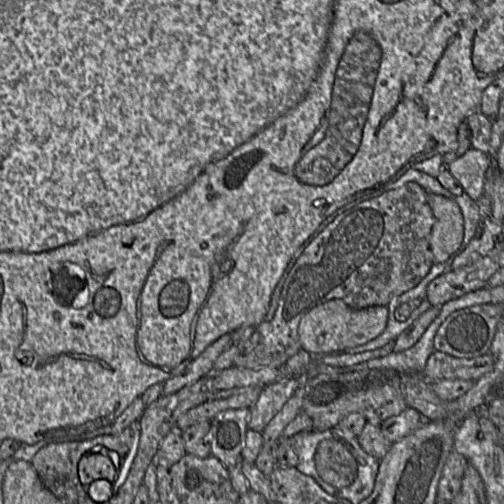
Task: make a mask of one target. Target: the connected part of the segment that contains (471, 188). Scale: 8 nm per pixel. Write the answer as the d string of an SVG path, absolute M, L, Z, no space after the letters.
M470 148L444 168L460 182L464 192L477 201L484 194L486 174L492 166L492 159L487 153Z

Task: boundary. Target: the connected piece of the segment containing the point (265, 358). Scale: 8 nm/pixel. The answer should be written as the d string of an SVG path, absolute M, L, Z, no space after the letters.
M408 182L402 185L400 188L384 191L383 193L377 194L374 197L356 199L355 201L348 203L347 207L338 212L334 217L333 215L329 216L320 225L315 234L310 238L309 244L305 247L302 254L299 256L299 258L296 260L295 264L291 268L283 285L279 298L279 304L272 320L264 320L262 323L256 326L252 336L246 342L240 353L235 357L233 366L250 369L263 367L282 368L284 364L288 361L288 359L290 359L300 349L302 349L298 335L298 326L301 318L312 308L328 300L341 299L353 309L363 309L370 306L387 306L393 298L396 298L402 293L417 286L428 274L433 265L433 254L430 249L430 236L433 224L434 215L432 208L430 207L427 200L427 192L416 182Z

